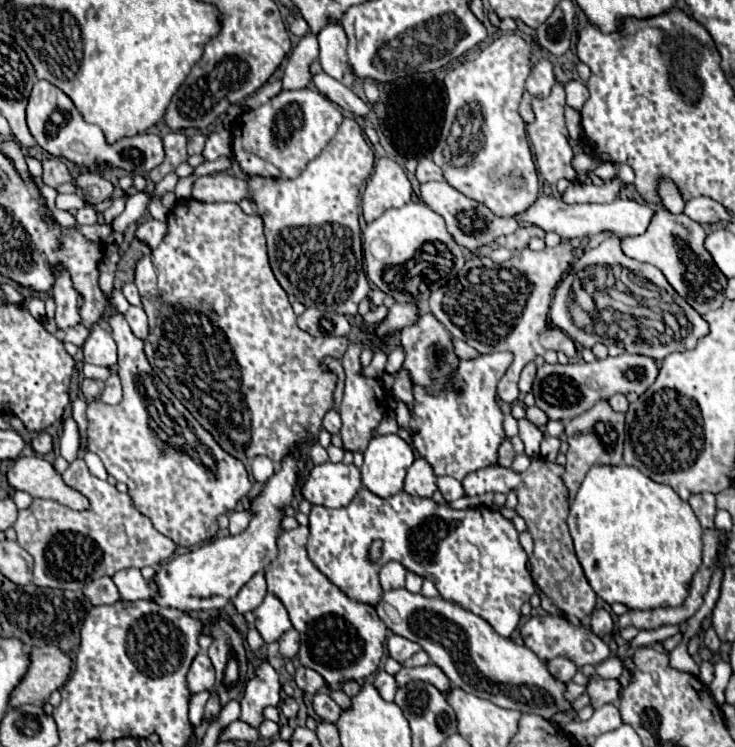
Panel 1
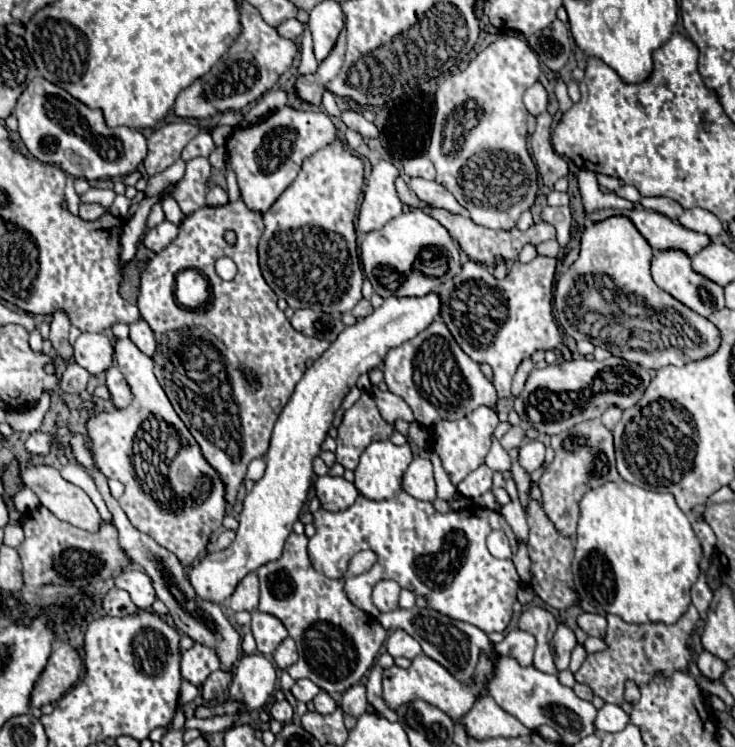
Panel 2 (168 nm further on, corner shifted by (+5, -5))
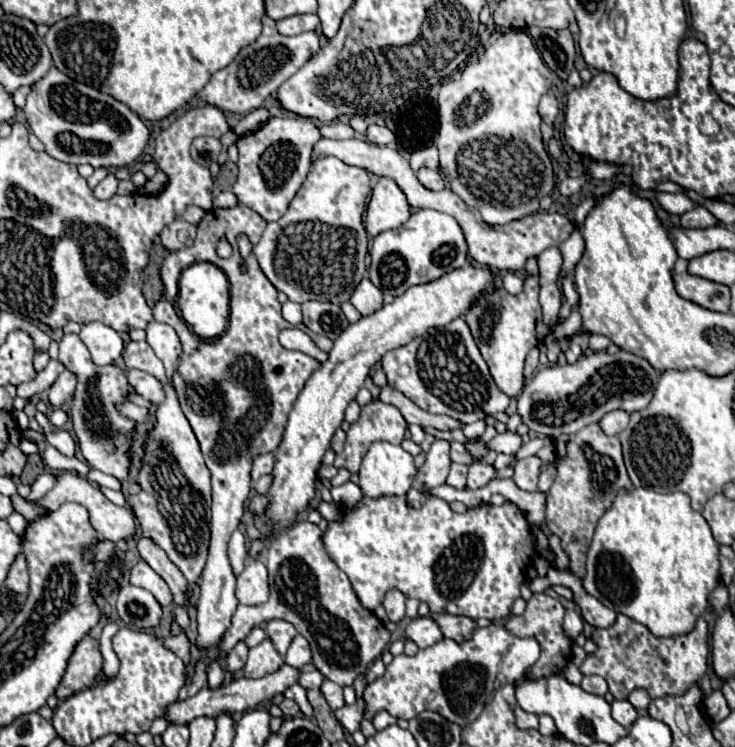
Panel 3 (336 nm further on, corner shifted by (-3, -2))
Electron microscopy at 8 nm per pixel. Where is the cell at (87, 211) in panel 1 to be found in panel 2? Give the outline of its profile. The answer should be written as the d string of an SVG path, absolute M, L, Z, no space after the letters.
M79 205L79 217L83 221L97 221L107 213L105 207L101 205Z

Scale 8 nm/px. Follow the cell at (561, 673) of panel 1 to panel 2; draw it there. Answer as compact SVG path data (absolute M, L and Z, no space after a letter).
M559 625L555 631L555 639L551 641L551 651L553 651L555 665L559 671L569 669L569 657L571 657L571 651L575 645L577 645L575 633L569 627Z

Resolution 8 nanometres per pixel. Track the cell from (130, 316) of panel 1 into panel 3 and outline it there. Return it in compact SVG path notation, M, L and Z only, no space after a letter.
M153 322L147 328L147 342L155 350L155 354L163 360L167 378L173 386L173 374L175 374L179 358L181 358L181 342L179 342L177 332L169 324Z

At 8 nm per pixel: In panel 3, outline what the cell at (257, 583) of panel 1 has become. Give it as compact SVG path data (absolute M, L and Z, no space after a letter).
M249 560L245 570L237 576L237 598L241 604L247 606L263 604L269 598L267 568L261 560Z

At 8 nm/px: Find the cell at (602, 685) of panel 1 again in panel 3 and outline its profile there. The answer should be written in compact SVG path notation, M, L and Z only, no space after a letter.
M617 614L615 624L609 628L595 628L591 640L597 644L597 652L593 656L587 656L579 670L583 674L603 676L615 700L625 700L635 688L645 688L651 698L669 694L683 696L693 684L703 678L707 670L709 632L703 618L697 620L695 630L689 634L657 638L643 624L633 622L625 614Z

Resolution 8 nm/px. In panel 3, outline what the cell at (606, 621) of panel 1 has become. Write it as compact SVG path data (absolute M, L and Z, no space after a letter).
M561 572L561 574L567 576L563 586L571 588L573 598L575 598L575 604L581 608L581 614L583 614L585 622L589 622L595 628L609 628L615 622L617 612L615 610L609 610L597 598L593 598L591 594L587 594L585 588L583 588L583 584L581 584L581 580L577 576L573 576L571 572Z

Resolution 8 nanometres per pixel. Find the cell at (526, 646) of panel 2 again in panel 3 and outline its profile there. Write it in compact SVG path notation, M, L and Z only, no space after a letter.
M501 624L475 628L471 632L471 640L463 642L443 638L439 644L419 650L415 656L395 656L385 668L385 674L367 684L363 694L363 718L373 720L377 712L387 710L395 718L411 720L423 710L433 710L463 728L481 714L485 702L491 700L499 686L521 680L525 670L535 664L537 658L537 640L517 638Z

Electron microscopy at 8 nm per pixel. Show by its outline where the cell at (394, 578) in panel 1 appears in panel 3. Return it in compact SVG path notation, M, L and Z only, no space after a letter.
M399 590L387 592L383 606L385 606L387 616L389 616L391 622L397 624L397 622L403 620L403 616L405 616L405 596L403 596Z

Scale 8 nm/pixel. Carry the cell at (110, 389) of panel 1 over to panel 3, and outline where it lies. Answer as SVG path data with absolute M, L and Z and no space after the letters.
M129 370L129 380L131 380L131 386L135 388L135 392L141 394L143 398L151 400L155 406L165 400L165 388L155 376L141 372L141 370Z

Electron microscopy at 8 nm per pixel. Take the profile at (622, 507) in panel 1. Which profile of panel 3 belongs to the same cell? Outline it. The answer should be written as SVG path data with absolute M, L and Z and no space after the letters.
M633 488L631 492L619 492L619 496L615 498L615 504L601 516L597 528L595 528L595 536L587 554L587 574L583 578L583 586L585 590L595 596L599 602L603 602L607 608L629 616L631 620L647 626L655 636L681 636L687 634L695 628L697 618L707 610L709 606L709 594L715 590L715 586L719 584L719 546L711 534L711 528L707 524L707 520L701 516L701 512L695 512L687 500L687 494L683 492L675 492L675 494L659 494L651 488Z

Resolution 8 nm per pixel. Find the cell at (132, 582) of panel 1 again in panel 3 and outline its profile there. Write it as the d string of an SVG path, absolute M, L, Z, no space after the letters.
M139 560L133 566L133 570L131 570L131 584L149 590L163 608L173 604L173 594L171 594L167 582L145 560Z

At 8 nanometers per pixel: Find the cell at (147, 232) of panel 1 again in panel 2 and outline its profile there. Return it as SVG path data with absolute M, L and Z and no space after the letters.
M163 221L159 223L157 227L151 227L145 231L145 237L143 237L143 245L155 253L159 253L161 249L165 249L177 235L177 225L169 223L169 221Z

